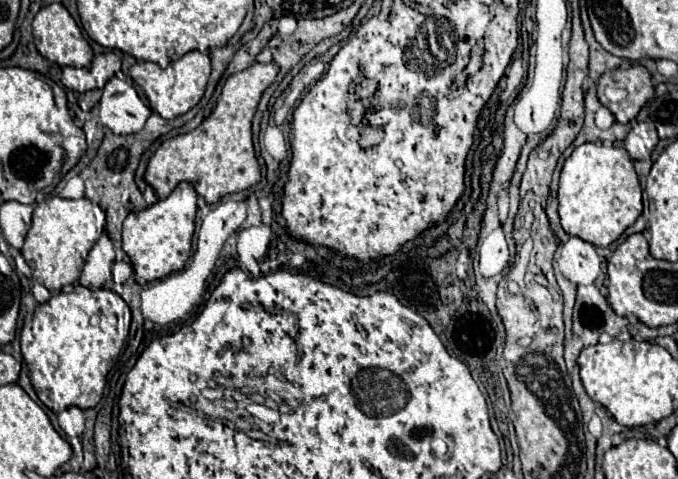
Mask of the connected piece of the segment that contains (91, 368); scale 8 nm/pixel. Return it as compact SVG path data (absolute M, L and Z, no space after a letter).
M73 284L69 292L59 292L39 304L33 320L21 332L21 352L39 400L51 412L61 412L69 406L81 410L97 406L113 354L121 354L127 342L129 322L131 310L113 290L89 290Z

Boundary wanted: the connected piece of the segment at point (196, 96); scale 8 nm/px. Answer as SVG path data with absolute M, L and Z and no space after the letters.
M187 52L183 58L175 60L165 70L153 62L137 62L135 66L131 66L129 74L131 74L133 82L143 88L143 92L149 100L149 106L161 118L171 120L171 118L177 118L177 116L189 112L201 100L211 74L211 61L209 56L205 56L201 52Z

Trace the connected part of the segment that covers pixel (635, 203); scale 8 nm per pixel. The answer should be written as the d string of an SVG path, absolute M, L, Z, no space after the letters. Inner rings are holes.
M585 142L565 160L559 178L559 216L569 236L609 246L641 216L641 210L641 186L625 148Z

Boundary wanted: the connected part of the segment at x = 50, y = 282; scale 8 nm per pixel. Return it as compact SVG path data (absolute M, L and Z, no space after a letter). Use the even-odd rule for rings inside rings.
M53 196L45 202L39 202L33 210L33 226L27 232L21 248L25 262L33 270L33 278L49 292L59 292L73 284L81 276L85 258L104 231L105 223L103 209L87 198L70 200Z

